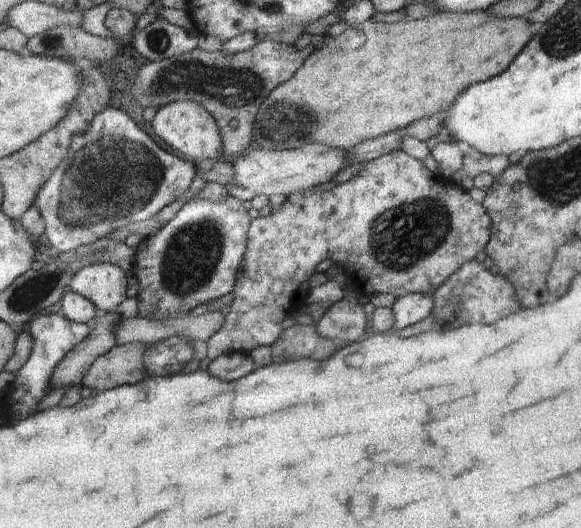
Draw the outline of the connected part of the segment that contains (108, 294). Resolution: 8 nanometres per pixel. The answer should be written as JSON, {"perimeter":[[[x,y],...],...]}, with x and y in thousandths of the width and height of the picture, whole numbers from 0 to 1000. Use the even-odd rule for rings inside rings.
{"perimeter":[[[167,498],[146,506],[129,523],[122,549],[160,568],[176,593],[193,593],[219,564],[220,515],[191,498]]]}

